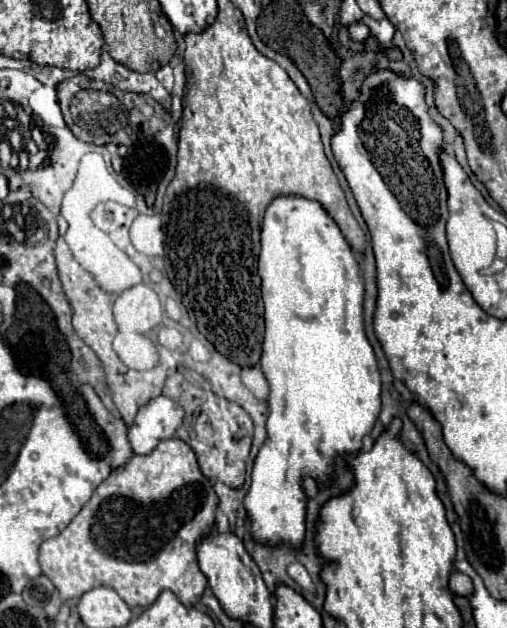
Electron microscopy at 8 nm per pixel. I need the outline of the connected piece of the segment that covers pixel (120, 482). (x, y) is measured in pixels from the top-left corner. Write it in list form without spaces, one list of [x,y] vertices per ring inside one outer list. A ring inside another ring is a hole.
[[[168,438],[162,440],[152,454],[132,456],[124,466],[114,468],[74,520],[58,536],[40,544],[38,562],[42,572],[58,588],[62,600],[80,598],[96,586],[110,586],[130,608],[144,607],[146,610],[162,590],[172,590],[184,606],[192,606],[206,588],[206,576],[196,558],[196,544],[212,532],[216,508],[218,496],[208,478],[200,472],[194,450],[180,438]]]

